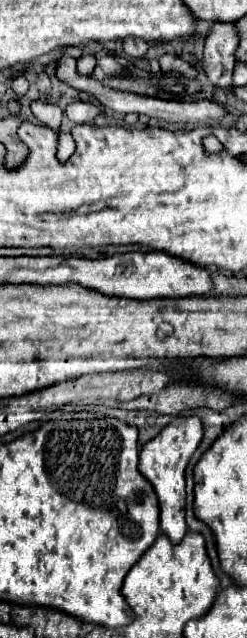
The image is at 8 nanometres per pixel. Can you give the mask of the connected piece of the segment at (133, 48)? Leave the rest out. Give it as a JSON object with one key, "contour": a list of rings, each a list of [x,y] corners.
{"contour":[[[123,38],[121,44],[123,44],[123,50],[133,58],[141,58],[149,48],[149,44],[145,40],[139,40],[139,38]]]}

